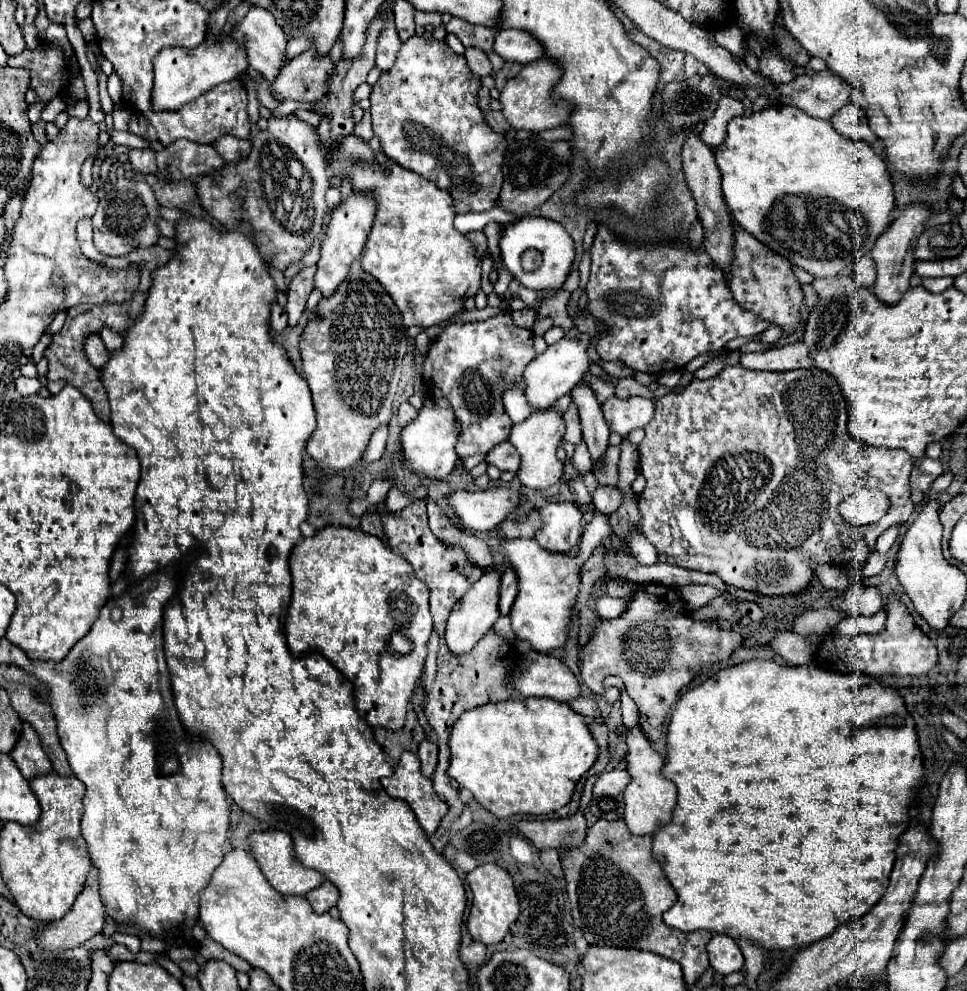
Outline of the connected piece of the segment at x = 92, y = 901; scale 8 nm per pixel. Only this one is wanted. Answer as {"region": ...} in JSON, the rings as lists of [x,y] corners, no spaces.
{"region":[[[96,866],[90,868],[88,872],[88,878],[86,878],[86,886],[84,890],[80,892],[80,896],[76,898],[72,910],[58,922],[50,922],[48,928],[38,934],[40,938],[40,946],[44,950],[52,950],[52,952],[58,952],[58,950],[68,950],[68,948],[76,948],[80,944],[84,944],[86,940],[90,940],[94,934],[102,932],[104,928],[104,920],[106,920],[106,910],[104,910],[104,902],[100,898],[100,884],[98,884],[98,870]]]}

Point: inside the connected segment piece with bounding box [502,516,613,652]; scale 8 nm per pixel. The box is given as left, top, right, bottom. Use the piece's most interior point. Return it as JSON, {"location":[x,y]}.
{"location":[548,583]}

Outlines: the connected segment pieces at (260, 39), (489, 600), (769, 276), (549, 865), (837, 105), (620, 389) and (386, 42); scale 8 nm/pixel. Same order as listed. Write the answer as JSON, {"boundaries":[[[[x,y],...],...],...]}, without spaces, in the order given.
{"boundaries":[[[[252,6],[242,22],[238,22],[232,30],[232,36],[244,40],[250,66],[256,68],[270,86],[276,80],[276,74],[290,60],[286,56],[286,34],[276,24],[276,18],[260,8]]],[[[490,570],[484,572],[478,582],[474,582],[474,586],[460,598],[460,602],[456,602],[456,606],[450,612],[446,628],[446,642],[454,654],[468,654],[472,646],[476,646],[476,642],[494,626],[496,618],[500,616],[498,596],[500,596],[500,570]]],[[[732,224],[732,228],[736,244],[734,244],[734,260],[728,276],[728,286],[734,300],[744,310],[750,310],[760,318],[782,326],[784,336],[792,334],[800,324],[800,306],[804,300],[802,288],[792,272],[792,264],[784,256],[772,252],[768,246],[752,238],[742,226]]],[[[544,850],[540,852],[540,860],[544,864],[544,868],[552,874],[552,876],[564,876],[562,866],[560,866],[560,852],[558,850]]],[[[830,70],[816,72],[812,76],[796,76],[788,84],[776,86],[778,102],[796,106],[812,118],[830,120],[850,100],[848,82],[840,80]]],[[[616,378],[614,388],[616,388],[618,398],[630,398],[630,396],[652,398],[652,392],[644,384],[638,384],[634,378]]],[[[388,14],[386,16],[386,26],[384,26],[384,30],[380,34],[380,40],[378,40],[378,52],[376,52],[376,68],[380,72],[388,72],[394,66],[400,44],[402,44],[402,40],[398,38],[396,28],[394,28],[394,16]]]]}

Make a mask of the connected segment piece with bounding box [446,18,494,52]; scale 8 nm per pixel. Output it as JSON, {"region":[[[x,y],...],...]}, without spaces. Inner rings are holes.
{"region":[[[452,18],[452,20],[446,24],[446,30],[448,30],[450,34],[456,34],[464,46],[474,46],[474,48],[480,48],[480,50],[484,50],[484,52],[492,52],[494,34],[492,34],[490,28],[472,26],[472,24],[468,24],[466,20]]]}

